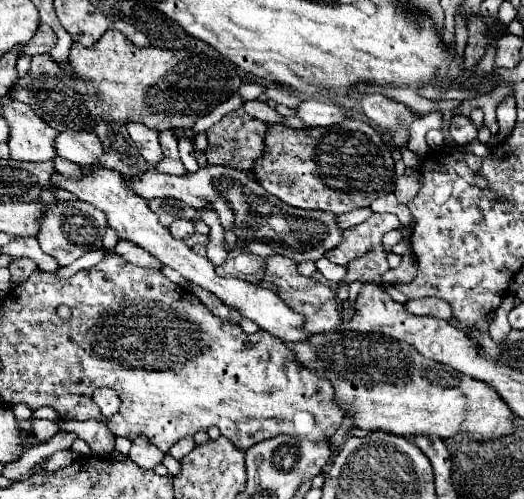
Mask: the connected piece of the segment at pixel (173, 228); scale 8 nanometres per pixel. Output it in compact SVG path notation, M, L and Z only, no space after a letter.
M174 221L170 227L168 227L170 235L174 239L188 239L190 235L194 235L194 221Z

